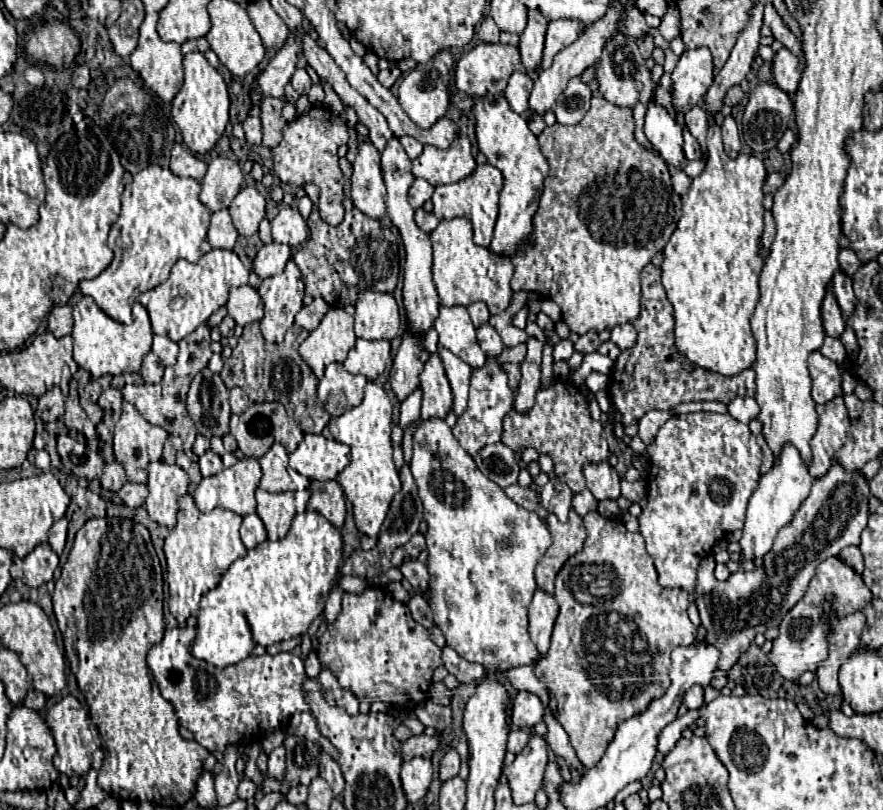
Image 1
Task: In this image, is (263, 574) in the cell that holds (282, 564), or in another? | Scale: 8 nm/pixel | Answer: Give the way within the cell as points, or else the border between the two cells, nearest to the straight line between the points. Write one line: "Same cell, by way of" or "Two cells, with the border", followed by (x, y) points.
Same cell, by way of (271, 567)

